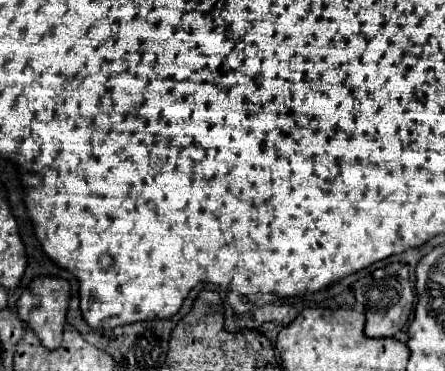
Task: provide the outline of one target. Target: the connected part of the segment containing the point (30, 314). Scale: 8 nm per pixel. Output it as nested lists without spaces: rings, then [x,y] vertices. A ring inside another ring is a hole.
[[[39,277],[33,279],[31,285],[21,293],[17,301],[17,315],[29,329],[35,331],[37,339],[47,351],[55,351],[61,345],[67,305],[69,305],[69,283],[55,277]]]

